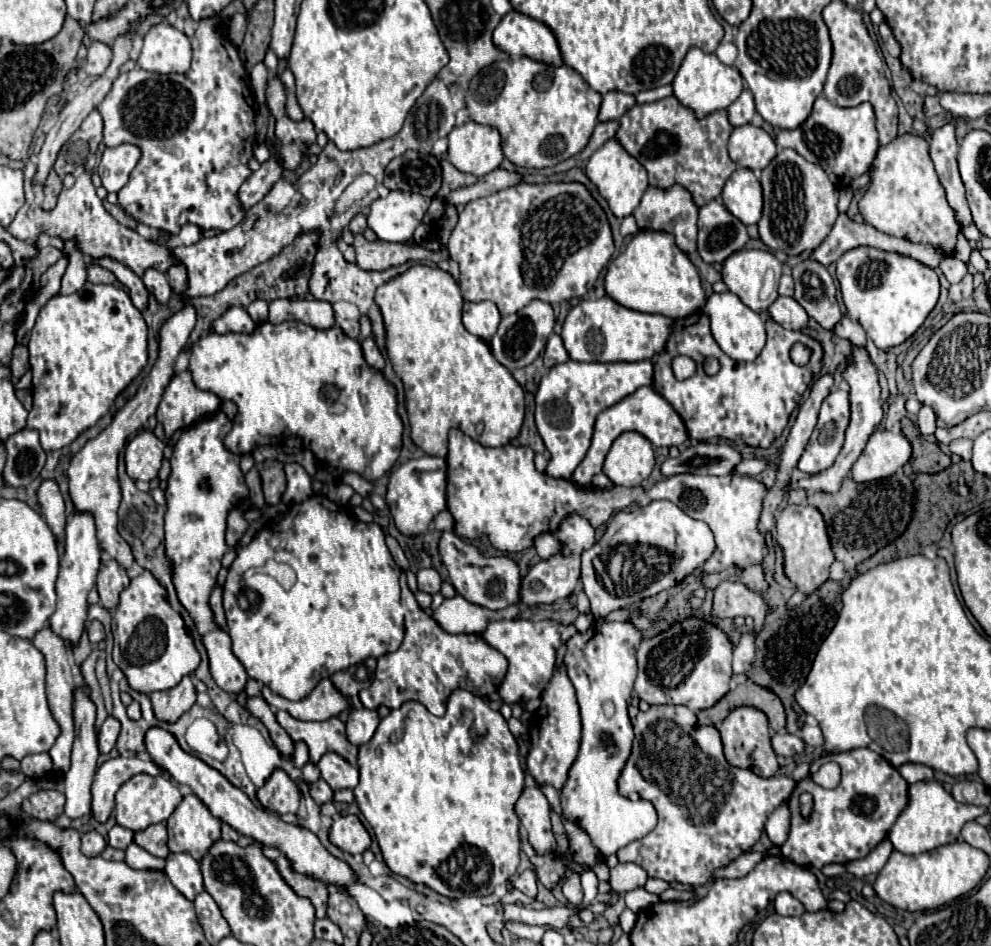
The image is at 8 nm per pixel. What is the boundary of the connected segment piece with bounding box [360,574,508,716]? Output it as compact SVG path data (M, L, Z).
M400 576L402 606L408 610L404 616L404 640L396 652L378 658L376 678L370 688L360 692L364 708L376 710L378 706L400 708L408 700L416 700L434 716L444 716L446 702L454 690L468 690L478 698L488 698L506 676L506 658L490 648L478 634L448 634L434 618L430 618L408 590L406 576Z

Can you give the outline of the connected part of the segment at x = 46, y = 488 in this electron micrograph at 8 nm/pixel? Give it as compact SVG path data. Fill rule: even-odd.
M52 480L42 482L42 486L38 490L38 500L40 500L40 506L42 506L42 516L46 518L54 536L62 542L64 540L66 516L64 516L64 500L60 496L58 484L54 484Z

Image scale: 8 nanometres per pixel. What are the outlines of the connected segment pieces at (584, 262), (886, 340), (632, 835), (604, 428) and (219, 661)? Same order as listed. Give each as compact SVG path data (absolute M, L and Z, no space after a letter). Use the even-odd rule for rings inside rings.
M520 182L516 186L510 186L510 188L504 188L502 192L496 192L496 194L490 194L486 198L478 198L478 200L472 200L464 206L464 210L458 214L458 224L456 228L452 230L450 234L450 240L448 240L448 252L450 252L450 258L458 262L460 266L460 292L462 292L462 298L468 300L468 302L482 302L482 300L490 300L498 306L500 314L502 316L508 316L508 314L514 314L518 312L520 308L524 308L526 304L530 304L532 300L542 300L542 302L548 302L548 304L554 304L554 302L564 302L564 300L570 300L572 296L580 298L588 292L588 288L594 286L600 270L610 262L612 254L614 254L614 240L612 240L612 230L610 230L610 224L608 224L608 218L606 218L606 212L602 210L602 206L594 200L594 196L590 194L590 190L580 184L580 182L546 182L546 184L528 184L528 182Z
M854 248L842 254L836 268L840 292L848 316L866 330L876 348L892 348L908 340L938 302L938 276L930 266L914 258L882 252L876 248Z
M594 620L586 632L576 632L568 640L564 664L574 684L580 716L582 742L568 780L562 786L562 816L576 822L588 836L602 858L616 854L618 848L646 836L656 824L654 806L644 800L634 802L618 794L618 776L630 756L634 730L628 718L628 702L636 680L636 650L644 632L632 622Z
M642 386L638 388L634 394L626 396L622 400L622 404L614 404L610 408L606 408L598 420L596 420L596 426L594 426L594 436L592 436L592 446L586 454L586 458L578 464L578 468L574 470L570 482L578 484L580 488L590 488L592 486L592 476L602 472L602 464L604 464L604 458L612 446L612 442L622 434L622 432L628 432L628 430L636 430L640 432L642 436L646 436L654 446L680 446L688 434L686 434L686 426L682 422L682 418L676 414L674 408L670 408L670 404L666 400L662 400L662 396L658 396L658 392L654 392L652 386Z
M222 410L212 416L202 418L198 424L182 430L172 462L172 474L166 486L166 558L172 568L172 584L178 592L182 606L192 616L202 644L208 652L208 668L214 682L230 692L238 694L244 690L248 674L242 662L234 656L230 648L230 636L214 622L212 608L208 604L210 592L216 586L218 572L222 568L222 556L228 552L224 534L226 518L234 508L234 500L248 498L248 486L244 482L244 472L240 470L240 456L224 448L224 436L230 432L232 422Z

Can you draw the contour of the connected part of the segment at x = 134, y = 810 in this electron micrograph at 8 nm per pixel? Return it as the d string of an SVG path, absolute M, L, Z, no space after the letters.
M138 774L134 778L130 778L116 794L116 808L114 808L114 816L116 822L132 832L144 830L152 824L160 824L166 822L170 818L170 814L176 810L176 806L182 802L182 794L178 790L178 786L164 776L150 776L150 774Z

